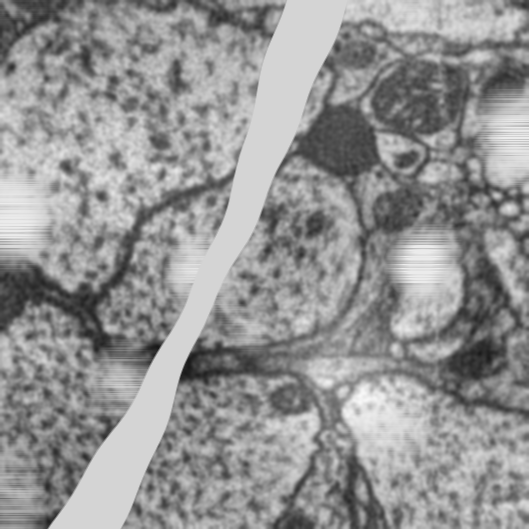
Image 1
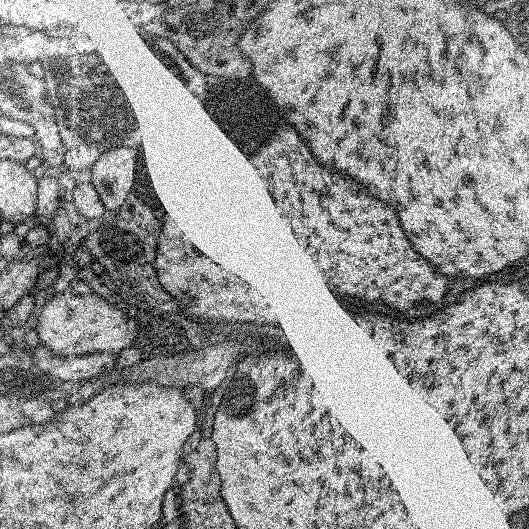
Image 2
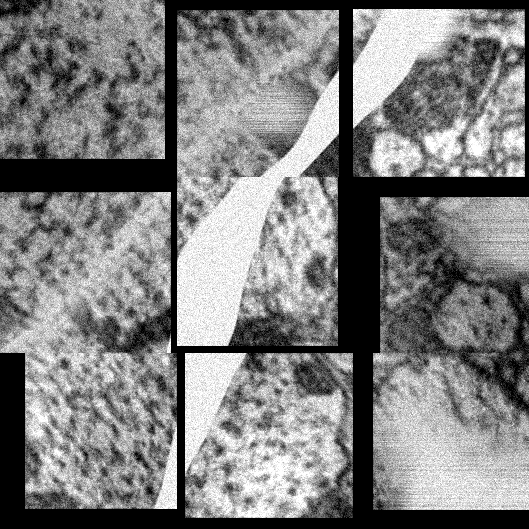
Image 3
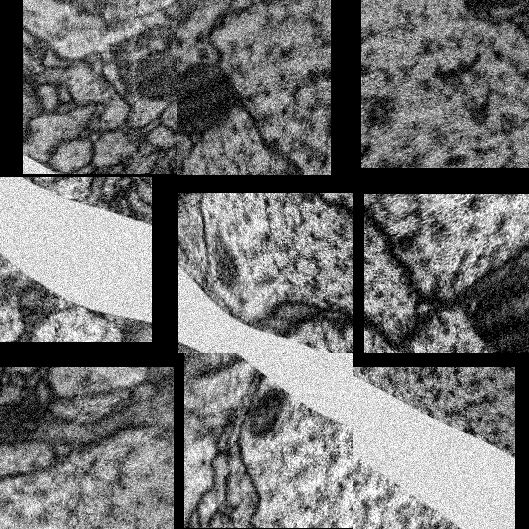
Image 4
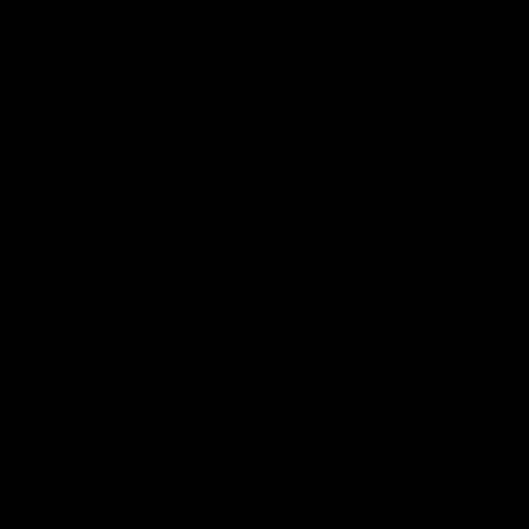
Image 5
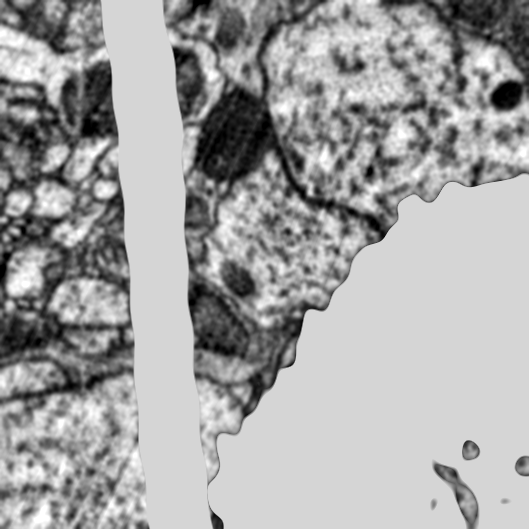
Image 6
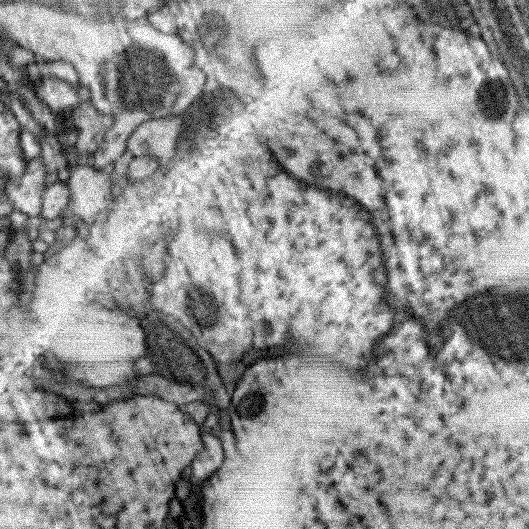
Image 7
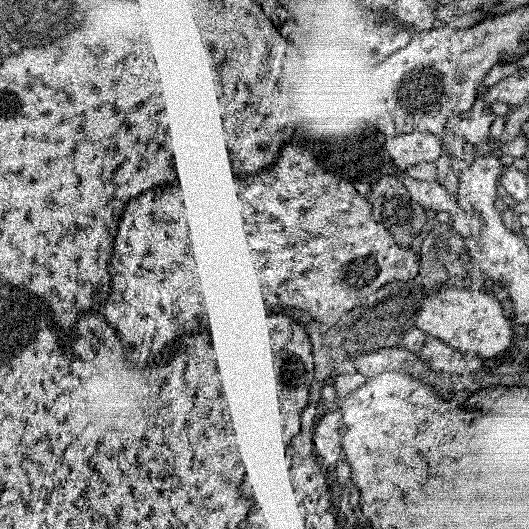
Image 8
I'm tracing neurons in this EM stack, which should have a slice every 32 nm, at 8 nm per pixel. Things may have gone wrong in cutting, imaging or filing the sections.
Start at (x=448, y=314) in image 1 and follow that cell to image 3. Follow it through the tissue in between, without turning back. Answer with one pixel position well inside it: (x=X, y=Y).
(x=472, y=314)

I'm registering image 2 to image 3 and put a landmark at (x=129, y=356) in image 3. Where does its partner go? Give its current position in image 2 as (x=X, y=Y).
(x=443, y=359)

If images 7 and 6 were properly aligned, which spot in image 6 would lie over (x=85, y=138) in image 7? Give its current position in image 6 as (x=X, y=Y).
(x=50, y=155)

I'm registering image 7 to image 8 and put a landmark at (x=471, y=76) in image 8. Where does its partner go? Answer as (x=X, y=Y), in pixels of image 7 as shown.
(x=95, y=74)

